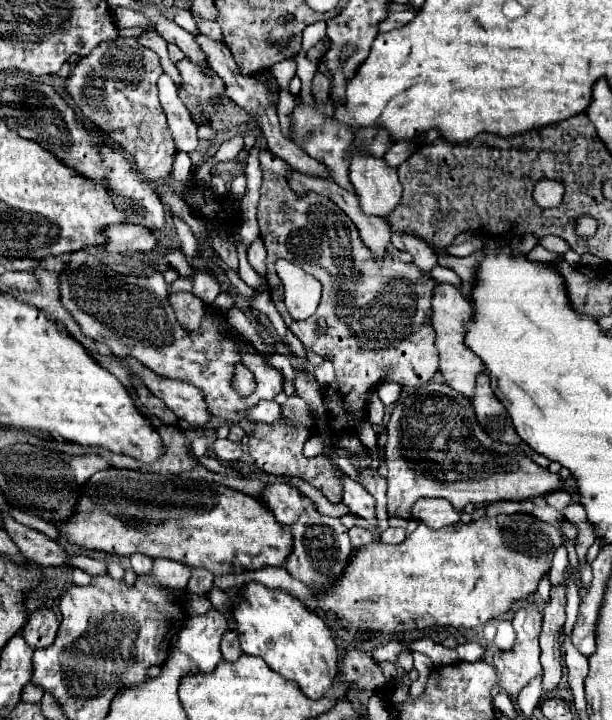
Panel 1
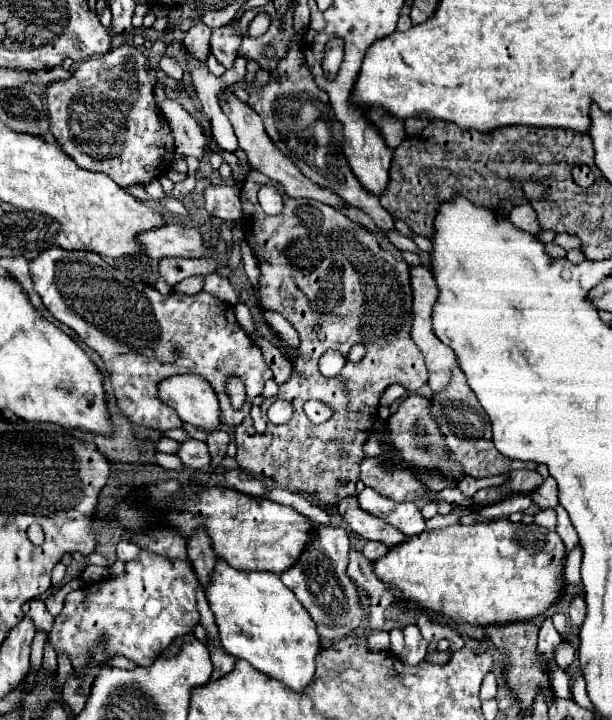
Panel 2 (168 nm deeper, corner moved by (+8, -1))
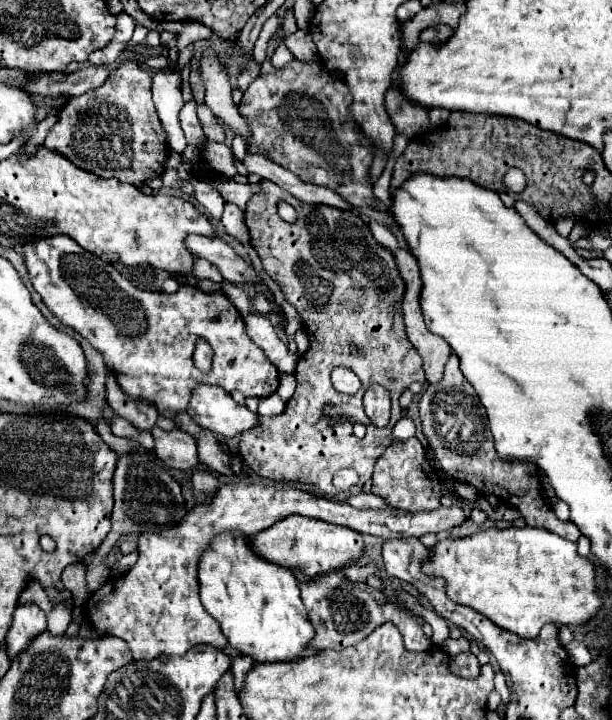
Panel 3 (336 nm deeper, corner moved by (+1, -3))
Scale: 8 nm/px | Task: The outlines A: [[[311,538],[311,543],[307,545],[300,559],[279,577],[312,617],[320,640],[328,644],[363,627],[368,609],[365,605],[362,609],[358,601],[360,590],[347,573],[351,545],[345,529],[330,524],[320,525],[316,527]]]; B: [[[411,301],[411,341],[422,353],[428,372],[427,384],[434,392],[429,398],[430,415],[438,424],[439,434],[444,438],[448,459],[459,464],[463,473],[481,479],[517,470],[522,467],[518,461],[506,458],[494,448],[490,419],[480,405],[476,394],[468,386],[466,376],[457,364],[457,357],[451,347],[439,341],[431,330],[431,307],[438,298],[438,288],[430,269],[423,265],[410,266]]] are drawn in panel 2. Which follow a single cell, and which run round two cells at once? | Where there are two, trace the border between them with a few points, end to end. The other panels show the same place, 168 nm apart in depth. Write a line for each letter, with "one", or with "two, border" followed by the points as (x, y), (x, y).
A: one
B: two, border (456, 364), (450, 368), (450, 376), (446, 384), (434, 393)

